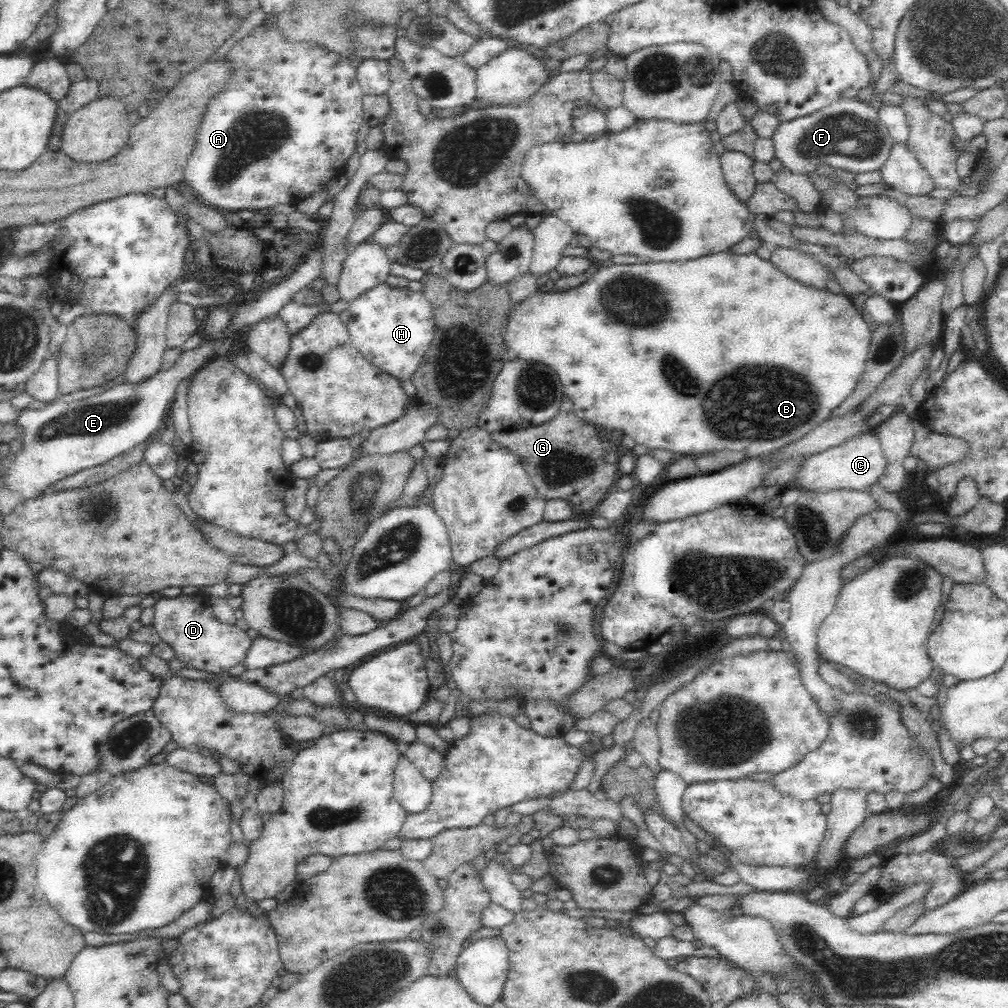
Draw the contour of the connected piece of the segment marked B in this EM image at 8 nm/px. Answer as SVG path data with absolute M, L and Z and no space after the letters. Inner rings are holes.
M720 251L720 252L717 252L717 253L714 253L714 254L709 254L709 255L706 255L706 256L702 256L702 257L699 257L699 258L698 258L698 259L691 259L691 260L688 260L688 261L685 261L685 262L682 262L682 263L680 263L680 262L677 262L677 261L675 261L675 262L652 262L652 264L648 264L648 263L639 263L639 264L612 264L612 266L608 266L608 268L605 268L605 267L602 267L602 266L601 266L601 267L600 267L600 268L599 268L599 269L598 269L598 272L595 272L595 274L594 274L594 276L592 276L592 277L591 277L591 278L590 278L590 280L586 280L586 282L584 282L584 284L581 284L581 285L580 285L580 286L577 286L577 287L576 287L576 288L568 288L568 290L555 290L555 288L554 288L554 289L553 289L553 290L551 290L551 291L548 291L548 292L547 292L547 291L541 291L541 290L540 290L540 289L539 289L539 287L538 287L538 289L537 289L537 290L536 290L536 291L535 291L535 292L534 292L534 293L530 293L530 294L529 294L529 295L528 295L528 296L527 296L527 297L526 297L526 298L524 298L524 299L523 299L523 300L521 300L521 301L519 301L519 302L514 302L514 303L513 303L513 304L510 304L510 308L509 308L509 310L508 310L508 322L505 322L505 333L504 333L504 336L503 336L503 341L504 341L504 342L505 342L505 348L508 348L508 349L509 349L509 350L510 350L510 351L512 351L512 359L520 359L520 360L523 360L523 361L532 361L532 362L537 362L537 363L538 363L538 364L543 364L543 365L546 365L546 366L548 366L548 367L550 367L550 368L552 368L552 371L556 371L556 373L558 373L558 379L560 379L560 380L561 380L561 383L562 383L562 388L563 388L563 393L564 393L564 395L566 395L566 397L568 397L568 398L569 398L569 399L570 399L570 401L572 401L572 406L573 406L573 409L574 409L574 412L575 412L575 413L577 413L577 416L578 416L578 417L581 417L581 419L582 419L582 420L583 420L583 421L586 421L586 423L592 423L592 424L593 424L593 425L594 425L594 426L596 426L596 427L598 427L598 428L601 428L601 427L602 427L602 428L603 428L603 427L604 427L604 428L610 428L610 429L612 429L612 430L619 430L619 431L621 431L621 432L623 432L623 433L624 433L624 436L630 436L630 438L633 438L633 439L634 439L634 440L635 440L635 442L636 442L636 444L641 444L641 445L642 445L642 446L645 446L645 447L646 447L646 448L647 448L647 450L648 450L648 452L651 452L651 451L652 451L652 450L656 450L656 449L664 449L664 450L669 450L669 451L671 451L671 452L674 452L674 453L675 453L675 454L676 454L676 456L683 456L683 455L689 455L689 456L697 456L697 455L701 455L701 454L704 454L704 453L709 453L709 452L714 452L714 451L719 451L719 450L734 450L734 451L746 451L746 453L747 453L747 454L748 454L748 455L749 455L749 456L750 456L750 457L760 457L760 456L761 456L761 455L764 455L764 454L767 454L767 453L772 453L772 452L773 452L773 451L776 451L776 450L777 450L777 449L780 449L780 448L782 448L782 447L783 447L783 446L786 446L786 445L787 445L787 444L790 444L790 443L791 443L791 442L794 442L794 441L795 441L795 440L798 440L798 439L799 439L799 438L802 438L802 437L803 437L803 436L806 436L806 433L807 433L807 432L810 432L810 431L813 431L813 430L814 430L814 428L816 428L816 427L817 427L817 426L818 426L818 425L819 425L819 424L820 424L820 423L823 423L823 422L824 422L824 421L825 421L825 420L826 420L826 419L828 419L828 416L830 416L830 412L832 412L832 410L834 410L834 408L836 408L836 406L838 406L838 404L840 404L840 402L842 402L842 400L844 400L844 398L846 398L846 396L848 396L848 394L850 394L850 393L851 393L851 392L852 392L852 390L854 390L854 387L855 387L855 386L856 386L856 384L858 384L858 381L859 381L859 380L860 380L860 378L862 378L862 375L863 375L863 374L864 374L864 371L865 371L865 370L866 370L866 361L867 361L867 352L868 352L868 351L869 351L869 347L870 347L870 344L871 344L871 338L872 338L872 334L873 334L873 333L872 333L872 332L870 332L870 330L869 330L869 329L868 329L868 326L867 326L867 325L866 325L866 322L865 322L865 321L864 321L864 318L863 318L863 317L862 317L862 315L860 315L860 313L858 313L858 310L857 310L857 309L856 309L856 308L855 308L855 307L854 307L854 306L853 306L853 305L852 305L852 301L850 301L850 298L849 298L849 296L846 296L846 295L836 295L836 294L833 294L833 293L830 293L830 292L829 292L829 291L828 291L828 290L827 290L827 289L817 289L817 288L814 288L814 287L810 287L810 285L805 285L805 284L802 284L802 283L801 283L801 282L800 282L800 281L796 281L796 280L793 280L793 279L792 279L792 278L789 278L789 277L788 277L788 276L787 276L787 275L786 275L786 274L785 274L785 273L784 273L784 272L781 272L781 271L780 271L780 270L778 270L778 269L776 269L776 268L775 268L775 267L774 267L774 266L773 266L773 265L772 265L772 264L771 264L771 263L770 263L770 262L769 262L769 260L762 260L762 258L759 258L759 257L757 257L757 255L756 255L756 254L755 254L755 253L751 253L751 254L746 254L746 255L741 255L741 254L740 254L740 253L730 253L730 252L728 252L728 251ZM664 354L674 354L674 358L676 358L676 362L668 362L668 360L666 360L666 362L664 362ZM682 364L684 364L684 366L688 366L688 368L692 368L692 378L682 378L682 374L680 374L680 370L682 370ZM668 368L670 368L670 374L680 374L680 376L678 376L678 378L662 378L662 376L664 376L664 370L668 370Z

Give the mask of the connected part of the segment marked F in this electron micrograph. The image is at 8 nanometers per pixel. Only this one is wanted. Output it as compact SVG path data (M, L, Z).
M858 98L842 99L808 116L780 121L770 136L774 157L784 169L808 176L818 172L822 165L842 168L854 174L879 170L888 160L895 140L890 136L888 127L879 119L877 111L877 105L869 106Z

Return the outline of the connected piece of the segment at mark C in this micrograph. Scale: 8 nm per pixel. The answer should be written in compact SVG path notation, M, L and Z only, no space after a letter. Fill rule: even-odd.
M868 431L862 435L855 435L853 439L846 440L837 447L809 455L795 474L795 481L791 482L790 486L802 488L804 491L852 489L869 492L870 486L879 481L886 472L886 463L877 432Z

